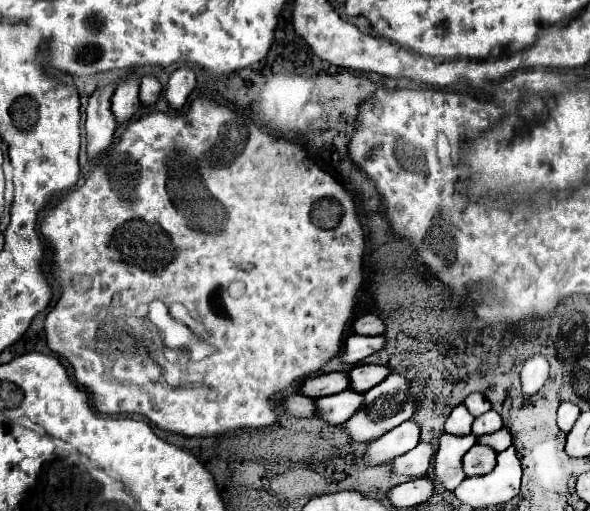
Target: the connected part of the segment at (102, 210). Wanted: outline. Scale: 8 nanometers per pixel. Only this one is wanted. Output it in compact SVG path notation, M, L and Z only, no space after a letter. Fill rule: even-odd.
M200 97L192 101L186 113L144 111L138 119L128 121L124 133L120 135L120 141L112 143L100 155L94 169L86 177L84 187L72 189L66 197L62 197L56 203L56 207L52 207L46 213L40 233L52 249L52 277L60 287L60 297L44 321L46 343L54 353L58 353L58 356L50 357L56 357L60 363L60 357L64 358L72 365L74 373L68 373L68 379L72 381L72 385L76 385L76 389L88 391L84 393L88 397L90 409L96 415L125 417L126 415L118 413L138 413L146 415L160 429L184 437L218 437L234 433L238 429L264 429L274 425L278 421L280 407L276 399L282 393L290 391L290 385L296 385L298 381L302 383L304 379L316 375L332 357L340 353L342 335L354 319L358 295L364 285L362 263L366 235L360 223L354 195L346 191L346 187L340 181L336 181L326 169L322 169L314 159L310 159L302 145L286 141L282 137L274 137L266 133L262 127L254 125L248 117L244 117L244 113L220 105L212 99ZM191 330L206 330L210 333L208 345L212 347L212 353L202 361L192 362L188 357L183 357L175 363L168 363L164 359L164 347L160 341L161 331L171 331L171 335L192 335ZM142 345L150 351L150 355L154 351L158 363L152 357L148 357L146 349L142 353Z

